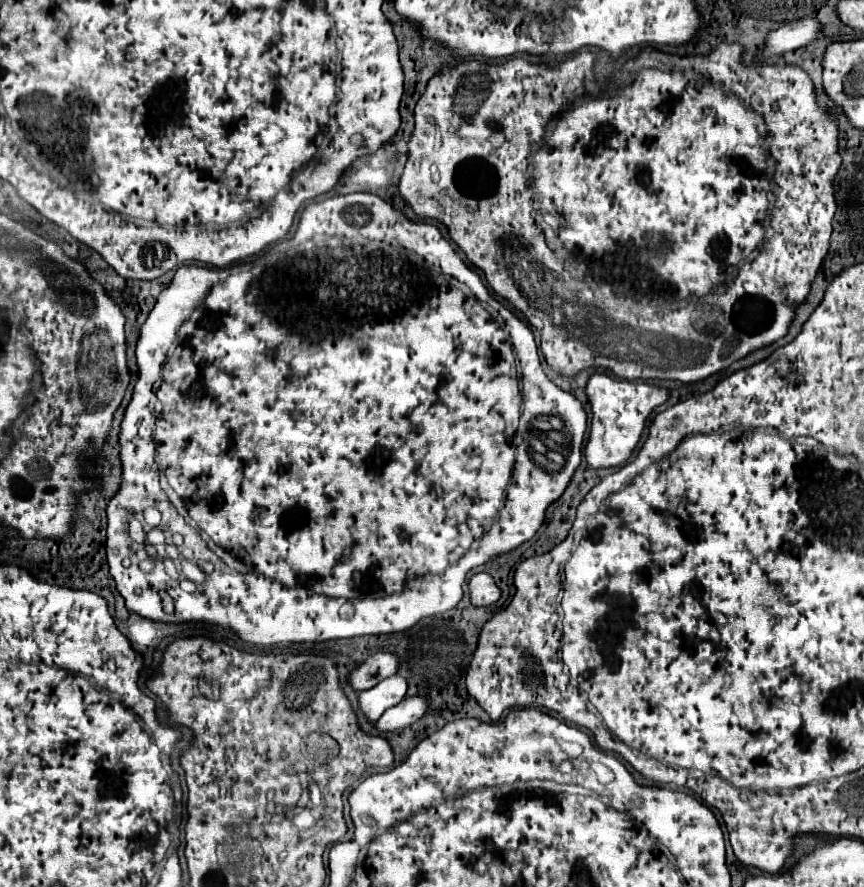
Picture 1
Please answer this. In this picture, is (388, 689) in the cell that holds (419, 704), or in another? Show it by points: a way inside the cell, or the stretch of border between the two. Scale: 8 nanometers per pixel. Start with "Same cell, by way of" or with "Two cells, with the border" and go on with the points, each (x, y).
Two cells, with the border (375, 724), (378, 722), (378, 719), (380, 719), (380, 717), (388, 709), (390, 709), (390, 707), (398, 705), (398, 703), (401, 703), (407, 696)

